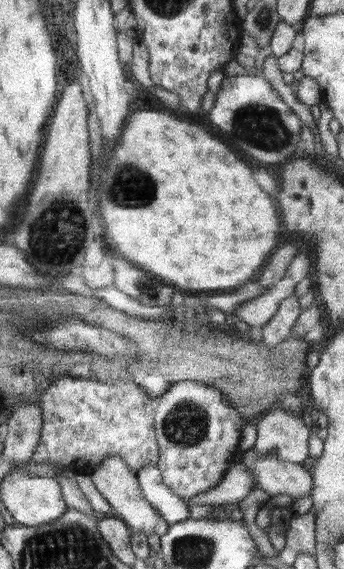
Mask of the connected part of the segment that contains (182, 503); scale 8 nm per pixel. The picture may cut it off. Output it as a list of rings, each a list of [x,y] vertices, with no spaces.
[[[144,465],[138,470],[139,485],[146,500],[156,507],[162,517],[171,524],[186,521],[190,517],[190,506],[184,498],[176,496],[165,484],[157,465]]]

